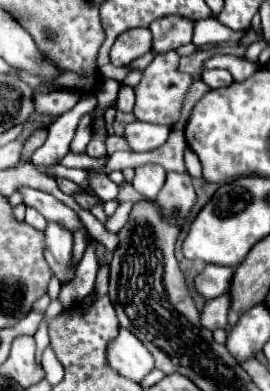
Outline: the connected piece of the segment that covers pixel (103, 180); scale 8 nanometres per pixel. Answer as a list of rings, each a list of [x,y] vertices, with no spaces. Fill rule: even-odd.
[[[97,172],[95,174],[89,174],[89,186],[105,202],[117,198],[117,184],[107,174],[97,174]]]

